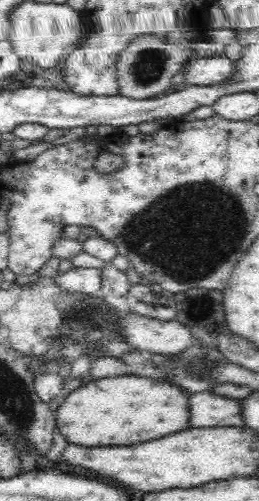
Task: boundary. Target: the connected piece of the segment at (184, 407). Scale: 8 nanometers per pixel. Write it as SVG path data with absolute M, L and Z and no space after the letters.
M120 375L86 381L68 394L55 413L55 423L70 444L130 446L192 427L188 391L162 379Z

